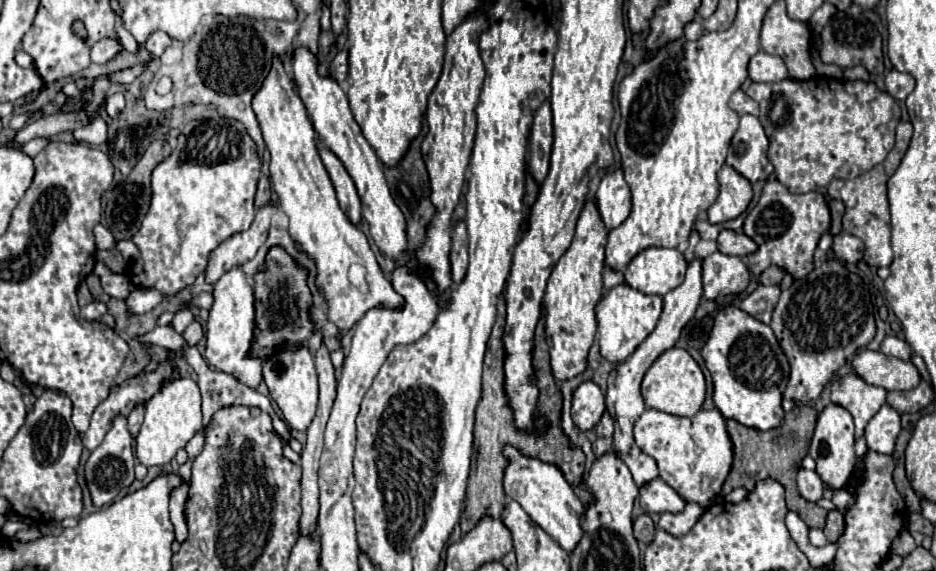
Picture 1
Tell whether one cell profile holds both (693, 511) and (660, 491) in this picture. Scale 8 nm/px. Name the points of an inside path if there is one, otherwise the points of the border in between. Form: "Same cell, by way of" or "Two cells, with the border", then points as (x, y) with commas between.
Two cells, with the border (657, 517), (659, 515), (667, 513), (677, 514), (683, 512), (687, 503)

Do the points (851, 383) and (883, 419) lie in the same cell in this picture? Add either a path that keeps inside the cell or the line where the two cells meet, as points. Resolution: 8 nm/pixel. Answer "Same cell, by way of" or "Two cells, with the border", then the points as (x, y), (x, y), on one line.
Two cells, with the border (864, 435), (868, 422), (874, 417), (874, 414), (876, 414), (876, 412), (878, 412), (878, 410), (886, 403)

